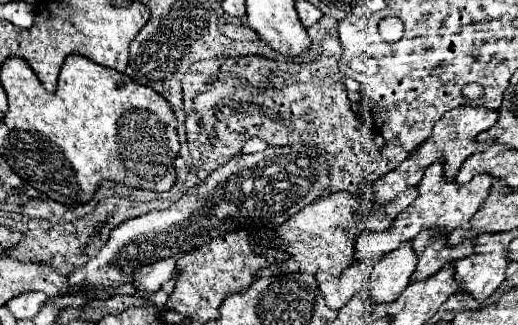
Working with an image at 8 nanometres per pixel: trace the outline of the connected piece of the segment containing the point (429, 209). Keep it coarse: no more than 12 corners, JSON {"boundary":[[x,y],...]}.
{"boundary":[[426,169],[418,197],[384,233],[362,233],[354,259],[382,259],[422,229],[466,229],[490,175],[444,181]]}

